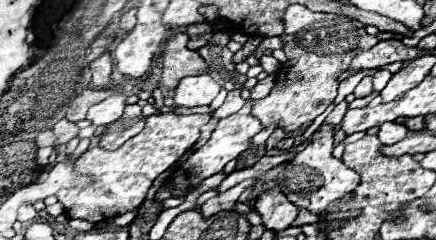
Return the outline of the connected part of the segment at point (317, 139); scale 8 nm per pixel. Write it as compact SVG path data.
M321 125L311 135L311 143L303 151L299 151L287 167L287 175L285 175L285 195L287 195L287 199L301 209L309 209L311 213L325 211L329 203L333 203L335 199L351 193L359 185L359 175L331 155L333 133L335 133L333 125Z

